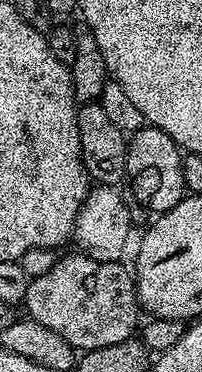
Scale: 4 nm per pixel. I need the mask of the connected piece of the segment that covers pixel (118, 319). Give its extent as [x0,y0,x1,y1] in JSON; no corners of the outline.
[24,253,140,352]

